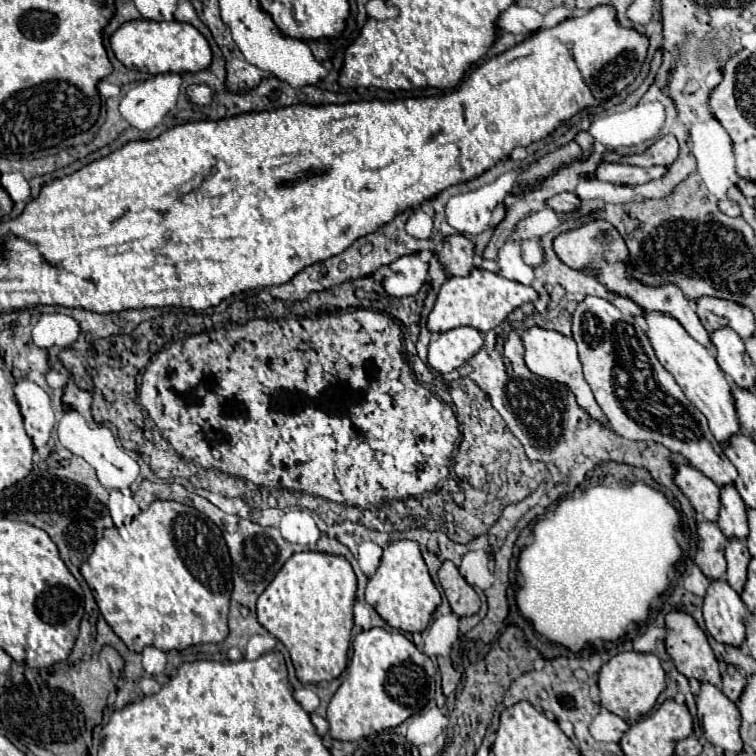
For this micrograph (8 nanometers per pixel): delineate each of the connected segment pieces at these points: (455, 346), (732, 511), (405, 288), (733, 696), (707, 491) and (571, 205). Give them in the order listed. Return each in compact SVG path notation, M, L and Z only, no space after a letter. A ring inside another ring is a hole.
M469 326L433 334L429 342L429 366L435 372L451 372L465 364L481 346L481 332Z
M731 484L721 486L721 510L719 510L717 524L727 538L737 536L739 540L745 540L745 536L749 534L745 502L741 500L735 486Z
M417 254L401 256L389 264L391 276L385 276L381 280L383 290L389 296L413 296L423 286L427 276L427 264L419 260Z
M727 664L725 672L723 672L723 682L721 682L723 694L725 694L729 700L737 702L737 698L739 698L739 694L741 694L741 690L743 690L745 684L747 684L747 676L739 674L733 664Z
M675 464L675 486L689 498L695 512L705 520L717 520L719 486L689 464Z
M563 192L549 198L545 204L549 204L549 208L553 208L555 212L571 212L579 206L579 198L573 192Z

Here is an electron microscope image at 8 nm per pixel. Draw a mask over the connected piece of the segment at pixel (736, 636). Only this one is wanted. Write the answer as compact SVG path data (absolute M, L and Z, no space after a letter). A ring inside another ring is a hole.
M711 580L703 598L703 618L709 634L723 644L739 646L745 640L747 608L727 580Z

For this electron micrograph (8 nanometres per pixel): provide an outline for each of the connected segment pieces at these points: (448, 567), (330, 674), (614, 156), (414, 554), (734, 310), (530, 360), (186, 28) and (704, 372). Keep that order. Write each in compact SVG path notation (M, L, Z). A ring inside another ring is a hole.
M445 560L439 568L439 584L457 616L471 616L479 610L479 596L459 574L451 560Z
M299 552L293 554L265 592L257 600L257 618L259 624L273 634L291 654L295 674L301 684L319 684L335 680L347 666L349 656L349 636L353 628L353 604L355 604L357 578L351 564L343 556L319 554L319 552Z
M661 136L657 142L653 142L645 152L641 154L629 154L623 156L613 150L603 152L605 162L621 162L621 164L633 164L633 166L667 166L677 158L679 144L675 136Z
M397 540L383 548L381 564L375 576L369 578L365 588L365 600L377 610L377 614L393 628L403 632L423 632L441 604L441 594L435 588L423 556L419 552L419 544L413 540Z
M713 296L697 298L695 306L697 316L701 318L707 332L713 332L721 326L733 328L741 338L749 338L755 332L755 318L747 306Z
M531 326L531 328L525 328L521 332L521 340L523 340L523 346L525 346L525 366L541 376L541 378L547 378L551 382L559 382L559 384L565 384L577 398L577 404L593 418L597 420L599 424L603 426L609 426L609 420L605 420L605 414L601 412L601 408L597 408L597 402L593 400L593 392L587 384L587 380L583 378L583 364L581 364L581 358L577 354L577 344L573 340L573 336L565 336L561 332L555 332L555 330L547 330L547 328L541 328L541 326Z
M129 20L123 22L109 38L111 50L115 58L137 72L149 72L149 74L161 74L161 72L197 72L201 68L209 66L211 60L211 48L205 36L185 22L155 22L155 20Z
M647 312L647 336L651 340L651 346L661 362L661 366L675 378L675 382L681 386L683 394L691 400L695 408L703 412L703 416L709 420L709 428L719 444L723 444L731 434L739 432L739 420L731 396L731 386L717 366L713 354L699 344L695 338L691 338L685 328L679 324L677 318L665 314L665 312Z

